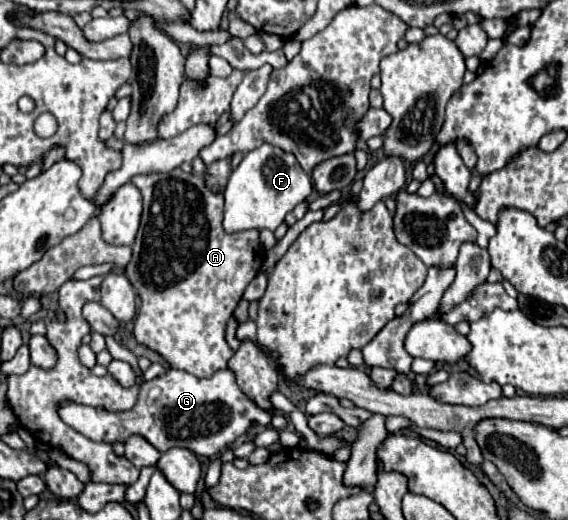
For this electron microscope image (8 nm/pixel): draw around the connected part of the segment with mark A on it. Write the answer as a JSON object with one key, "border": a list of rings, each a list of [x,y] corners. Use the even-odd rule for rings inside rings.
{"border":[[[171,170],[171,172],[149,172],[149,174],[139,174],[131,180],[143,194],[143,216],[141,216],[141,228],[137,232],[137,238],[133,242],[133,258],[131,262],[125,266],[125,274],[131,282],[131,286],[135,288],[137,296],[139,296],[139,310],[135,316],[135,338],[139,344],[147,346],[149,350],[161,354],[171,368],[179,368],[185,370],[197,378],[209,378],[215,370],[227,368],[227,360],[233,356],[233,350],[229,348],[227,340],[225,340],[225,324],[227,320],[233,316],[235,306],[239,304],[243,290],[247,288],[247,284],[257,276],[259,266],[265,258],[265,250],[259,244],[259,230],[245,230],[245,232],[235,232],[235,234],[227,234],[221,226],[221,208],[223,208],[223,192],[213,192],[203,176],[193,176],[187,174],[183,170]]]}

